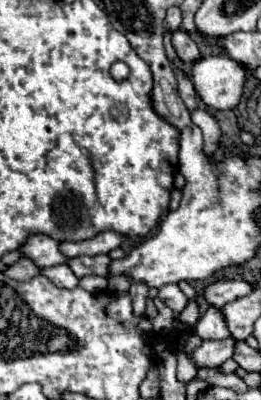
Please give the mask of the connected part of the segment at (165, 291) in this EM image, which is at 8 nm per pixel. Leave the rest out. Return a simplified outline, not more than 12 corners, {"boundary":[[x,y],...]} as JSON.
{"boundary":[[176,284],[160,288],[158,298],[180,314],[188,298]]}

